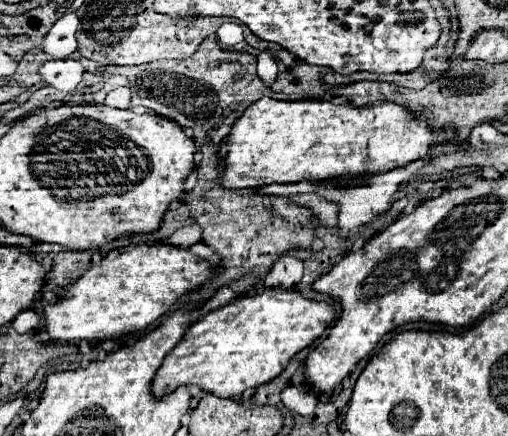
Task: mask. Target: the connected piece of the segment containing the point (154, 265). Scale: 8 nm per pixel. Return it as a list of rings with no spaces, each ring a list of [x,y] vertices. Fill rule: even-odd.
[[[166,243],[114,249],[100,263],[92,263],[54,305],[46,305],[44,329],[54,343],[118,339],[124,333],[146,329],[160,315],[168,313],[182,293],[200,287],[212,273],[212,265],[206,259]]]

